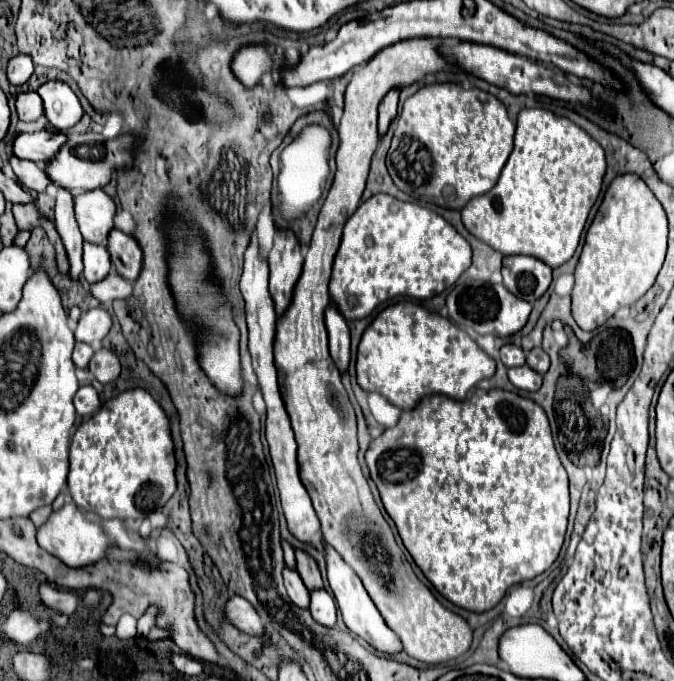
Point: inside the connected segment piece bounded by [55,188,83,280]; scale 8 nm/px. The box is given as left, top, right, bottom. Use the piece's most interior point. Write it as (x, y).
(64, 218)

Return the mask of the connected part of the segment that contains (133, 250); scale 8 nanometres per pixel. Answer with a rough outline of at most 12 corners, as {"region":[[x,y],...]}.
{"region":[[113,228],[111,264],[125,280],[139,276],[143,254],[133,236]]}

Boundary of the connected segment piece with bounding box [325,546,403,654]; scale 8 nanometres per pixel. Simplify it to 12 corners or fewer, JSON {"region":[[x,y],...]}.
{"region":[[325,546],[347,628],[383,654],[403,652],[359,576]]}

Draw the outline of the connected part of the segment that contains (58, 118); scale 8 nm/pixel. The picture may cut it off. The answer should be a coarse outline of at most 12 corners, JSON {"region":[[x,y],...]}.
{"region":[[61,80],[37,88],[45,118],[57,130],[75,126],[83,108]]}

